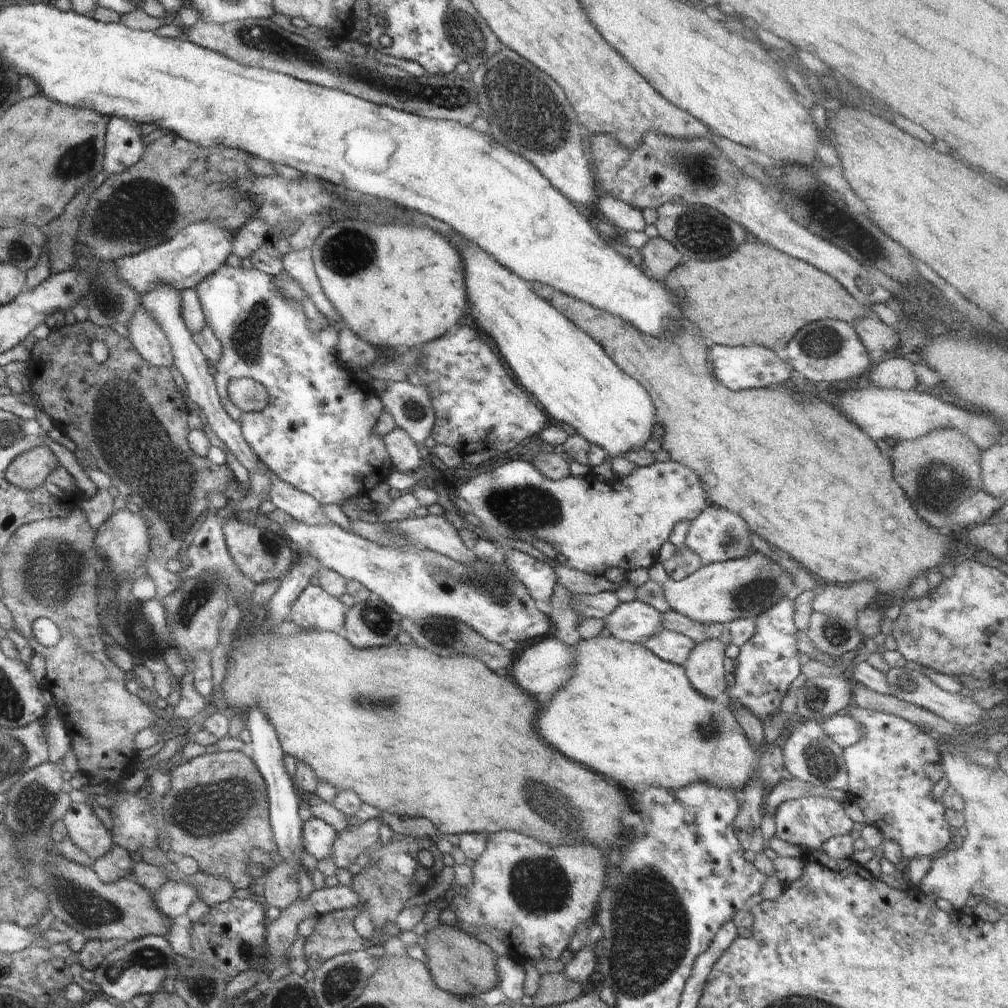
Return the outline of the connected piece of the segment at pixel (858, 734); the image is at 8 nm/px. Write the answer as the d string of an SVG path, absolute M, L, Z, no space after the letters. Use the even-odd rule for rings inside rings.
M850 711L840 712L823 719L820 723L822 730L830 736L830 738L840 748L846 748L848 745L856 744L864 738L864 728L858 722L856 716Z

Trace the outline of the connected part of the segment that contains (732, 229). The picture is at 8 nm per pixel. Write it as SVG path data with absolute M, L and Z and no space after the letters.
M664 203L656 209L658 236L676 247L683 258L718 260L738 250L744 242L744 230L721 212L702 205Z

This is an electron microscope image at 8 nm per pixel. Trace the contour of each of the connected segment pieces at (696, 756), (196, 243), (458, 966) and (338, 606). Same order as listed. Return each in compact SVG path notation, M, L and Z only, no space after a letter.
M614 636L580 638L572 644L574 650L574 674L560 688L549 705L540 712L540 734L554 744L568 758L614 778L626 788L628 780L637 791L646 786L677 789L694 782L708 782L714 788L732 788L739 792L752 774L758 774L764 786L776 786L782 779L792 778L782 769L784 760L780 745L754 752L734 713L724 700L710 700L696 692L685 668L650 652L636 643L618 640Z
M196 221L182 228L174 238L170 238L164 244L149 248L140 254L122 256L122 258L109 261L114 264L116 276L128 286L132 286L141 297L148 294L154 286L162 286L162 284L168 284L179 291L196 289L206 279L216 275L225 264L232 250L233 236L234 234L226 232L214 222Z
M441 922L421 938L426 953L425 965L438 988L458 996L484 994L498 988L500 978L496 970L496 953L490 946L474 938L475 936L459 930L457 926L446 926Z
M309 584L291 607L289 618L295 625L320 632L341 632L346 606L319 586Z

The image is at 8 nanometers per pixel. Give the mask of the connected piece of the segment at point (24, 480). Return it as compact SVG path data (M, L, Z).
M34 446L20 454L2 476L22 490L36 490L58 470L57 457L47 446Z

